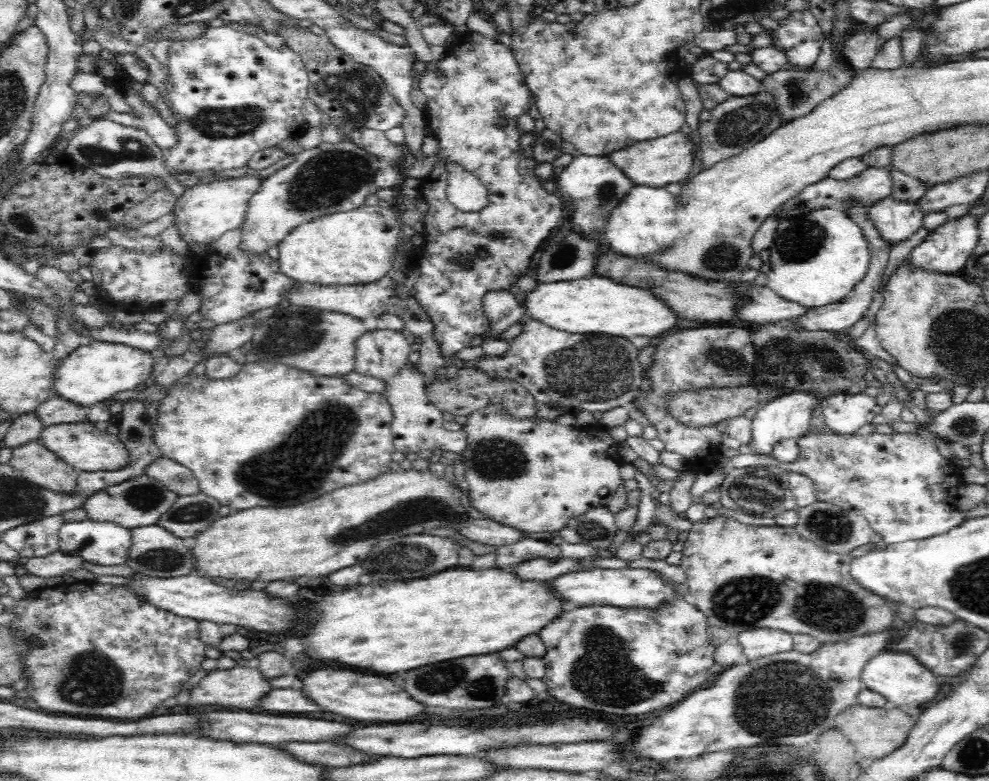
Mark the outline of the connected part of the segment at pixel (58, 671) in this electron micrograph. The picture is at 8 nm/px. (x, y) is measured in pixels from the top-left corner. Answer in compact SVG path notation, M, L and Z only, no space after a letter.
M74 582L69 584L58 584L57 586L40 589L39 591L24 592L16 598L16 606L4 607L4 612L14 614L14 620L6 624L11 632L13 640L21 640L21 646L25 649L19 654L17 662L21 664L22 676L28 680L26 694L30 700L34 700L42 710L50 710L54 714L80 714L82 718L120 718L120 720L134 720L144 718L150 712L163 705L167 698L176 697L183 685L198 670L200 664L206 660L206 643L200 639L198 632L199 620L181 617L165 610L160 610L143 600L139 600L123 590L121 586L114 584L103 584L99 582Z

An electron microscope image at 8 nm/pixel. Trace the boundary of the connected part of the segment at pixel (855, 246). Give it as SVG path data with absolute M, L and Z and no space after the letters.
M838 207L783 219L769 252L771 271L766 286L782 298L810 309L840 302L864 278L870 262L862 230Z

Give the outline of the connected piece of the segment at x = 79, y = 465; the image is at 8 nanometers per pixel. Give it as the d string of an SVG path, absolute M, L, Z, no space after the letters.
M88 420L44 426L38 439L43 448L57 454L58 458L79 472L114 470L127 463L127 450L117 435L100 431Z

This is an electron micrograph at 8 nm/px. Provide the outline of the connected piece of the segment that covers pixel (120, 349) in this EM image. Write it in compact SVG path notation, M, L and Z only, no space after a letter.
M92 341L88 345L81 345L60 362L56 372L53 372L53 388L58 391L58 395L89 407L149 381L156 356L122 344Z

